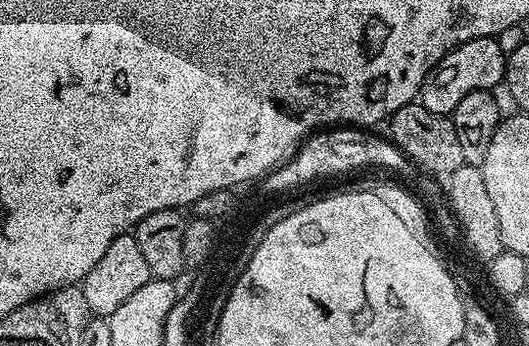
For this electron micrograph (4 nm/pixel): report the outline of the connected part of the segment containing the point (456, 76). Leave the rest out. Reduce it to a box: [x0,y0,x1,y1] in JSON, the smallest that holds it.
[419,37,507,115]

